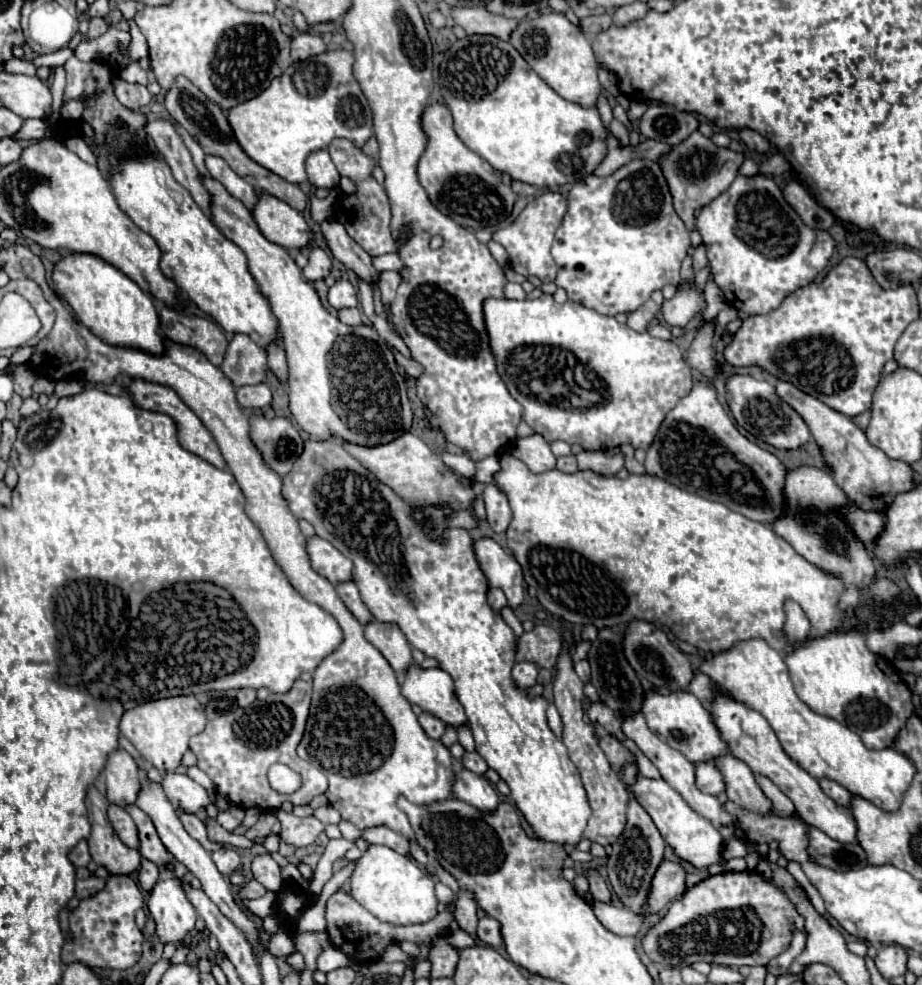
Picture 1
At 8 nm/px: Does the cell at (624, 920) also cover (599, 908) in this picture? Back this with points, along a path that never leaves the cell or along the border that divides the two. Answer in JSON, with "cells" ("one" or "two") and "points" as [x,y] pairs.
{"cells":"one","points":[[612,917]]}

